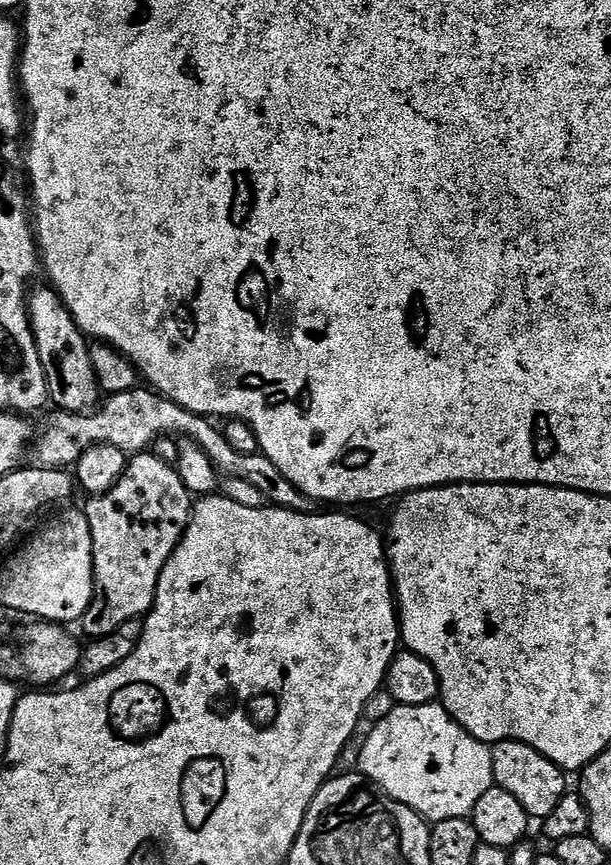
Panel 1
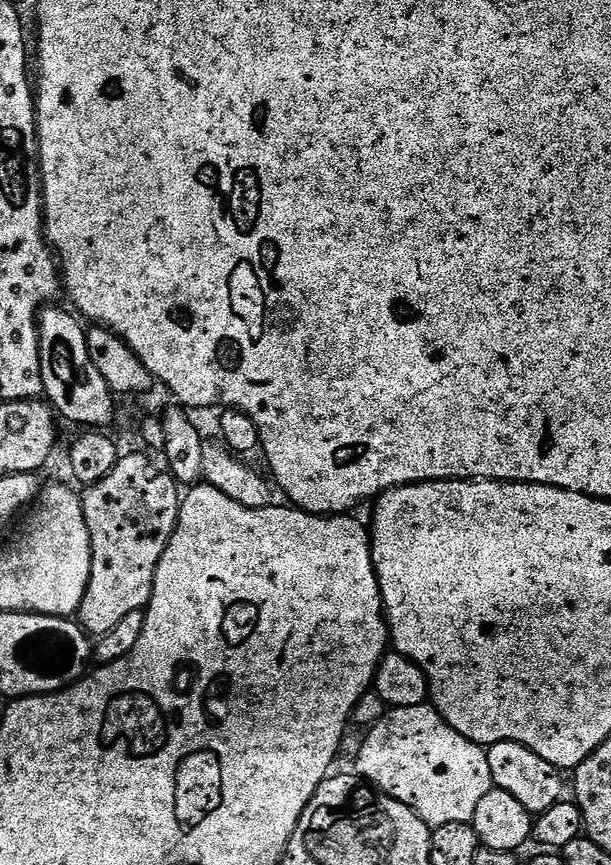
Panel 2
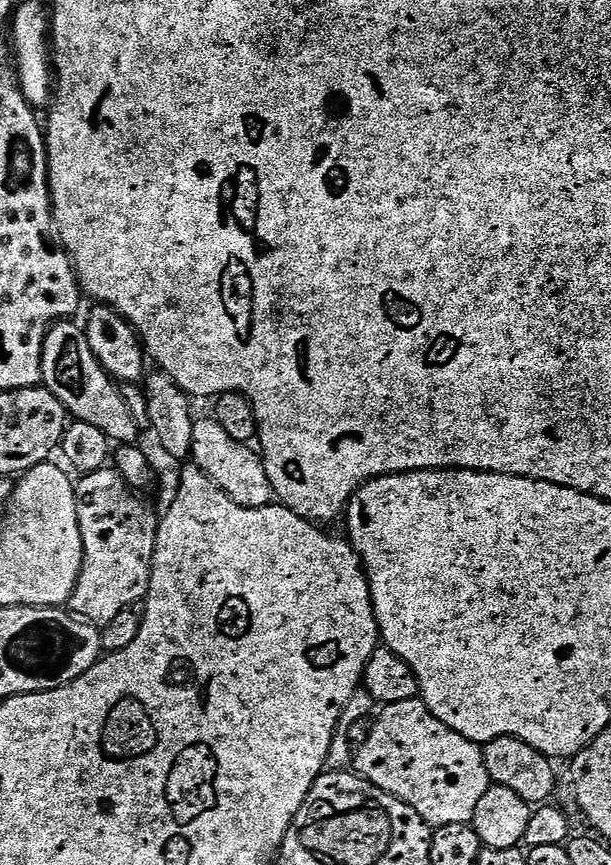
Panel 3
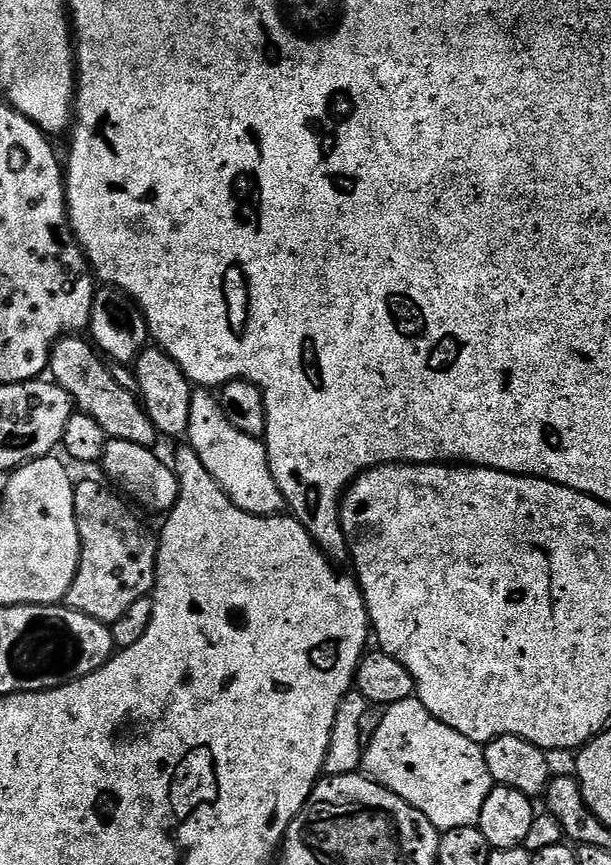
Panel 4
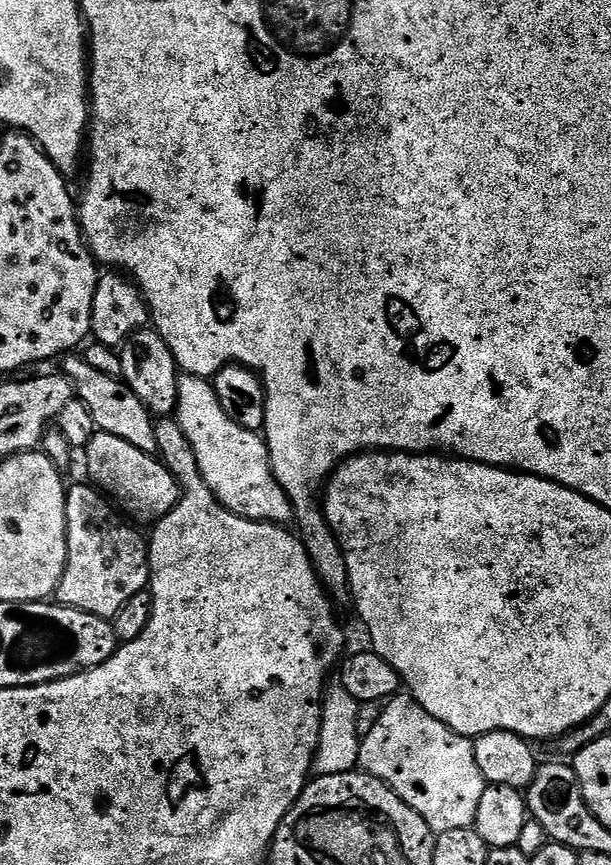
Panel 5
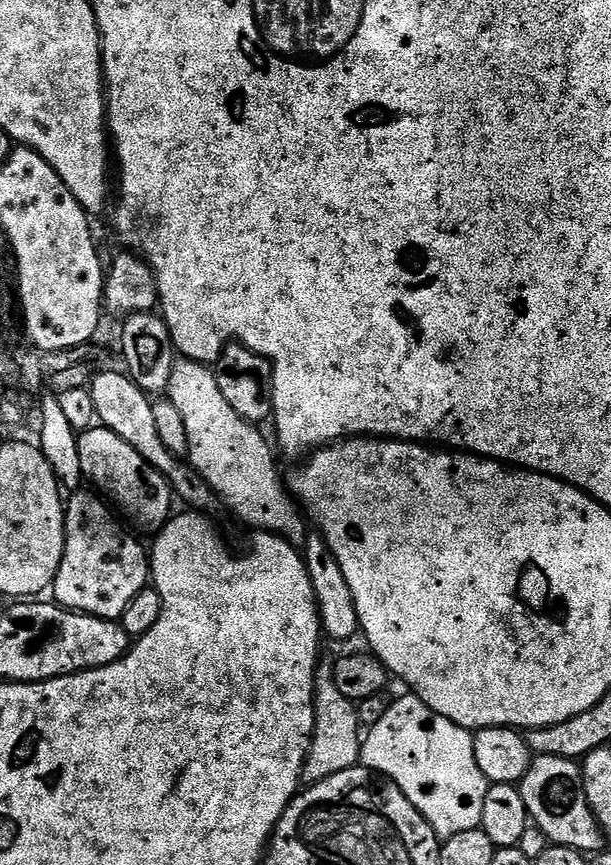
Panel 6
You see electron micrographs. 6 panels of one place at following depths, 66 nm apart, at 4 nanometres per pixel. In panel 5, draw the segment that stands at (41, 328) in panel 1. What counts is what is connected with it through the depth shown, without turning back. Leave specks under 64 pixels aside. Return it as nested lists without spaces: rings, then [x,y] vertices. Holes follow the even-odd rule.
[[[76,354],[69,355],[64,362],[63,375],[72,381],[75,391],[78,393],[78,399],[86,402],[99,431],[114,434],[118,438],[130,442],[130,446],[138,446],[138,450],[143,452],[156,452],[154,416],[140,400],[138,394],[128,388],[123,379],[92,369],[84,358],[79,355],[76,357]]]

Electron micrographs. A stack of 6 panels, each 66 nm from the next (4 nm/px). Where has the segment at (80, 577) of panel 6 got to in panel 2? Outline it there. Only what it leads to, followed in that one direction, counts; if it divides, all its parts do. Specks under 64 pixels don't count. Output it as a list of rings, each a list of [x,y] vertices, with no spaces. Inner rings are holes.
[[[134,452],[121,455],[116,461],[114,470],[110,470],[106,478],[87,485],[80,496],[92,543],[92,569],[90,582],[86,586],[86,594],[80,603],[78,623],[85,632],[96,638],[114,630],[114,626],[118,626],[118,622],[122,622],[126,614],[134,614],[147,609],[154,590],[158,562],[178,522],[182,499],[181,485],[177,483],[167,467],[159,468],[148,458],[150,456],[147,453],[144,454]]]

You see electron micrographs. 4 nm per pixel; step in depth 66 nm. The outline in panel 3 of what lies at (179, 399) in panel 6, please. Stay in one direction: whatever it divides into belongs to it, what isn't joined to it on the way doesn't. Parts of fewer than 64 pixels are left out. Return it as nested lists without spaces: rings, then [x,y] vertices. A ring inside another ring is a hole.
[[[215,418],[196,422],[193,426],[192,456],[195,467],[201,468],[238,506],[264,508],[276,500],[276,491],[266,474],[259,451],[251,452],[248,444],[238,442],[222,428]]]

